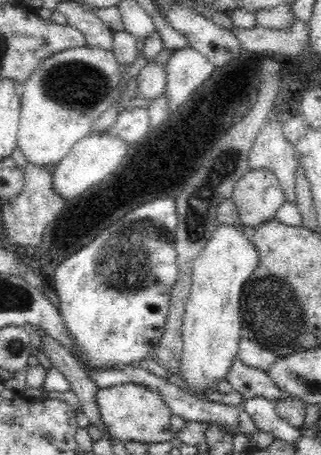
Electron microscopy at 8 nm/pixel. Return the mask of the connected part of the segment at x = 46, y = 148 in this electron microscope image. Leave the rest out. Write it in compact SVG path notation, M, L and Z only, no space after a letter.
M86 43L45 58L24 86L20 87L22 97L17 146L21 146L27 161L41 166L58 164L79 139L93 131L93 122L112 105L121 90L125 78L123 68L113 50L91 47Z

